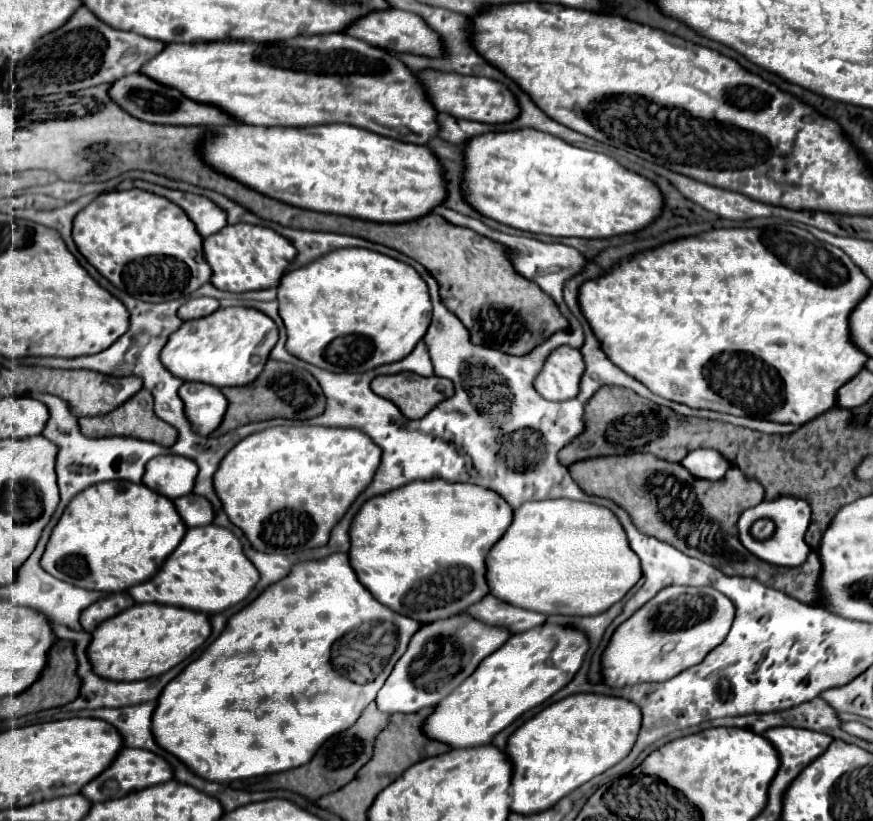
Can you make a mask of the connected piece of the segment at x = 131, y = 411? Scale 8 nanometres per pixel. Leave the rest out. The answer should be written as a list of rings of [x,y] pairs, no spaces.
[[[142,388],[140,392],[136,392],[132,398],[128,398],[122,406],[118,406],[116,410],[112,410],[110,414],[106,416],[86,416],[86,418],[80,418],[78,424],[80,424],[80,432],[88,438],[104,438],[104,436],[134,436],[134,438],[140,438],[140,440],[150,440],[150,442],[156,442],[156,444],[162,444],[162,446],[172,446],[178,438],[178,432],[174,426],[166,424],[164,420],[160,420],[156,414],[154,414],[154,402],[152,402],[152,394]]]

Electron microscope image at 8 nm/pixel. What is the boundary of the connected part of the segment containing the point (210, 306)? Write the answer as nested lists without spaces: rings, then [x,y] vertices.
[[[200,296],[200,298],[192,298],[192,300],[184,302],[184,304],[178,308],[178,316],[180,316],[180,320],[194,320],[194,318],[208,316],[208,314],[212,314],[214,310],[218,310],[218,300]]]

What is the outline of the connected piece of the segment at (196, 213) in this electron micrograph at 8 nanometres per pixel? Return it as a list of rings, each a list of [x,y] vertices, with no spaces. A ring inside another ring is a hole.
[[[146,184],[144,188],[158,194],[158,196],[164,196],[170,202],[174,202],[176,206],[180,206],[188,214],[188,218],[192,218],[192,222],[202,238],[208,238],[210,234],[216,234],[218,230],[222,230],[226,226],[226,214],[204,196],[196,198],[186,192],[168,190],[168,188],[154,186],[154,184]]]

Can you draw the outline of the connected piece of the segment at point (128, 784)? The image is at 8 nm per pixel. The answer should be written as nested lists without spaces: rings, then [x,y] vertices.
[[[124,748],[106,772],[102,772],[98,778],[94,778],[90,784],[84,786],[82,794],[88,794],[88,798],[92,798],[92,802],[102,802],[102,800],[124,796],[134,790],[142,790],[142,788],[150,788],[150,786],[168,782],[168,780],[172,780],[172,776],[174,776],[172,766],[162,756],[158,756],[150,750]]]

